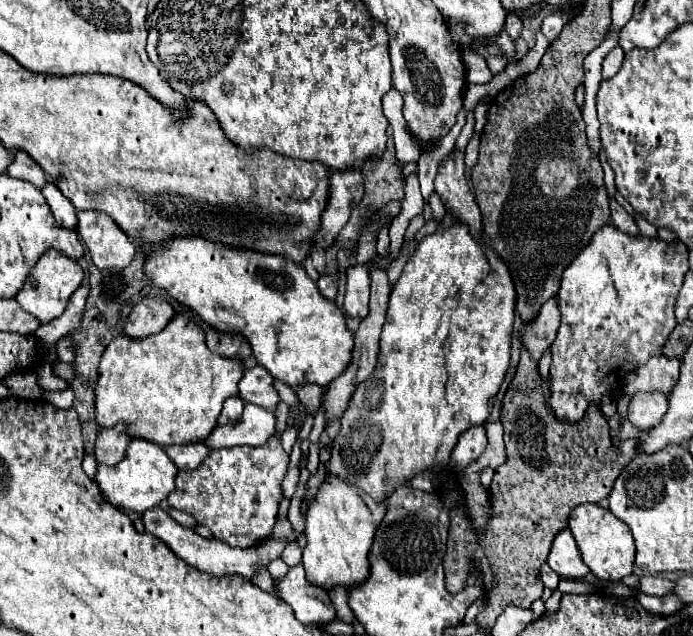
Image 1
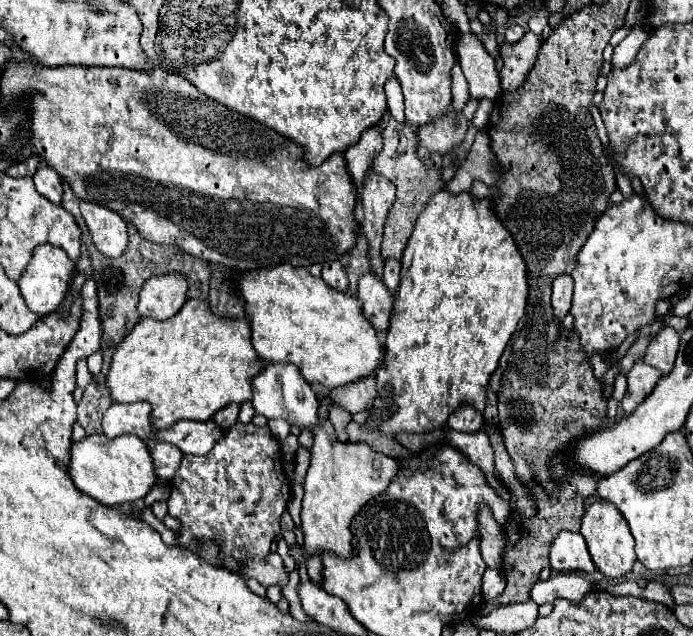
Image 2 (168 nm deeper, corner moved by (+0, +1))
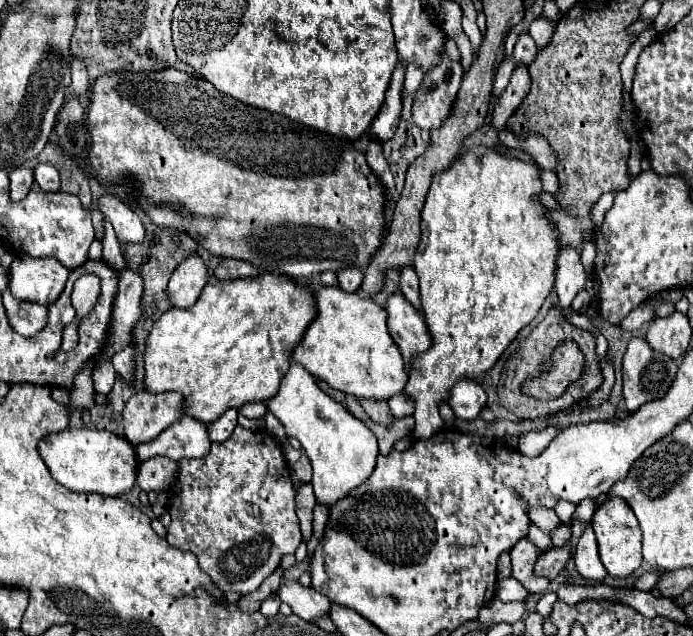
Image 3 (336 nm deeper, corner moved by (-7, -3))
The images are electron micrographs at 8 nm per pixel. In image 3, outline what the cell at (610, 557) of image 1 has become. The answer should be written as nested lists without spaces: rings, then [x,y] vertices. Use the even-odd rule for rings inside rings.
[[[610,498],[602,502],[592,518],[592,528],[598,540],[600,560],[608,574],[612,578],[628,578],[632,572],[636,572],[642,564],[642,532],[638,526],[638,520],[634,518],[634,512],[630,506],[626,506],[620,498]]]

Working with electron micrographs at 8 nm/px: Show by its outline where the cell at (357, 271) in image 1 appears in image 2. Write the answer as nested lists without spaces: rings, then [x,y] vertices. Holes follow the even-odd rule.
[[[373,274],[363,276],[359,280],[359,294],[357,294],[357,298],[363,304],[363,312],[365,312],[367,320],[381,334],[385,334],[387,326],[389,326],[389,320],[391,320],[393,302],[395,302],[395,296],[389,292],[385,282],[375,278]]]

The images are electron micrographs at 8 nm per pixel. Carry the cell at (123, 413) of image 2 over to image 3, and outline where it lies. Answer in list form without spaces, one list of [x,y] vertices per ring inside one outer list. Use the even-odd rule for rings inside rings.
[[[138,392],[132,396],[122,410],[124,436],[130,444],[142,444],[156,438],[166,426],[182,418],[178,410],[182,402],[180,394],[150,394]]]

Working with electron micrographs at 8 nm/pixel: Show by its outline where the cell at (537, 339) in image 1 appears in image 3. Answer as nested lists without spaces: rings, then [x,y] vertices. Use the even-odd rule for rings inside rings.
[[[562,250],[556,268],[556,292],[562,308],[568,308],[576,294],[586,288],[586,272],[580,262],[580,254],[576,250]]]

